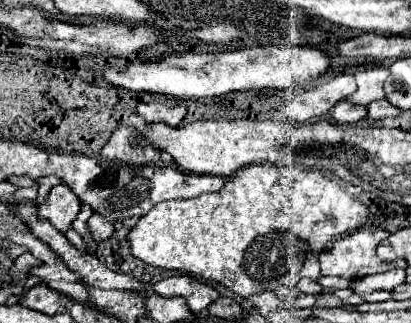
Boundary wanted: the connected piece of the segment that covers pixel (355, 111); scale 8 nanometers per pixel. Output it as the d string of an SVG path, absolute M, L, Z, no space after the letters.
M339 101L331 111L331 121L337 125L353 125L357 121L361 121L367 115L367 109L361 105L353 105L349 101Z

